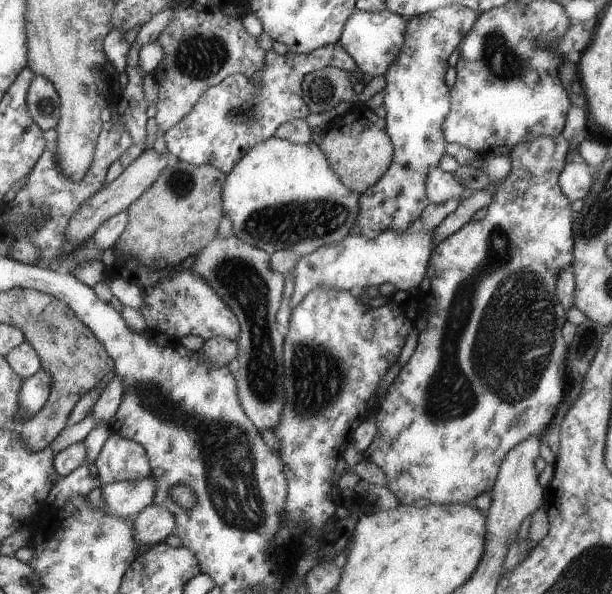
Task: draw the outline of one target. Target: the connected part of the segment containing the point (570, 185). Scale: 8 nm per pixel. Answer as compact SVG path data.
M577 158L568 162L567 166L563 168L562 174L559 176L559 185L567 199L571 201L585 200L591 190L594 178L595 174L591 171L590 166Z

